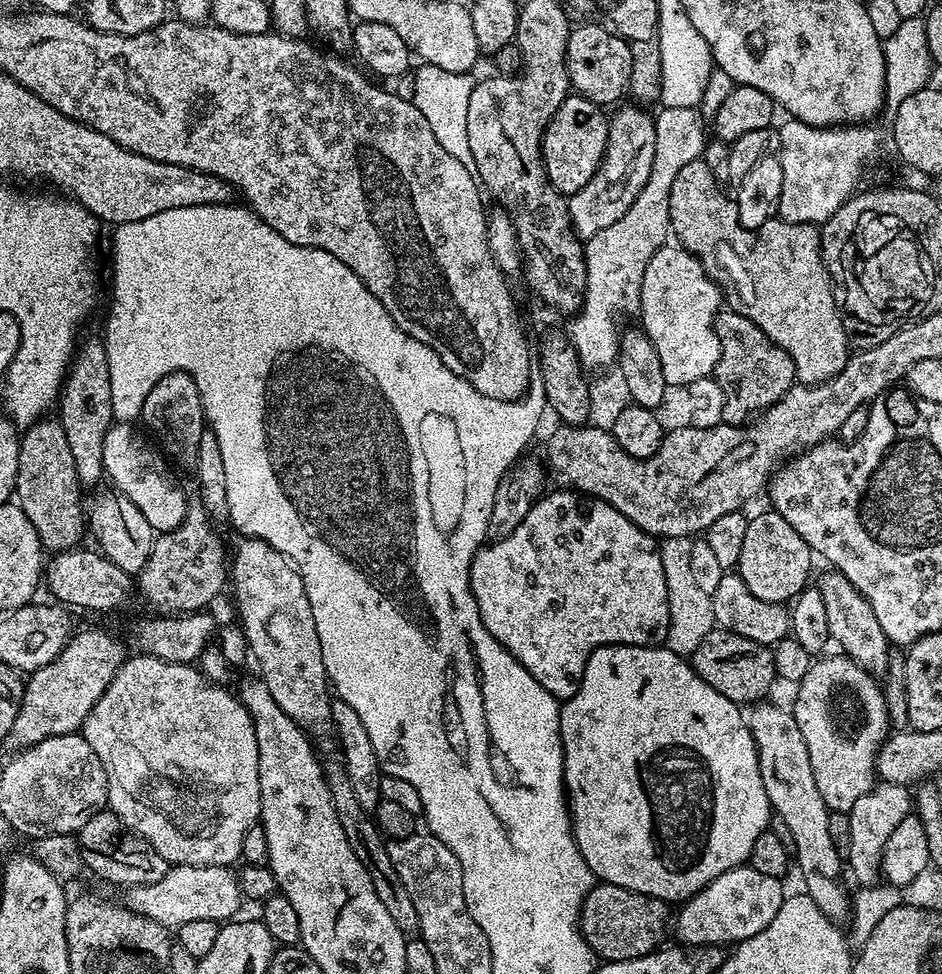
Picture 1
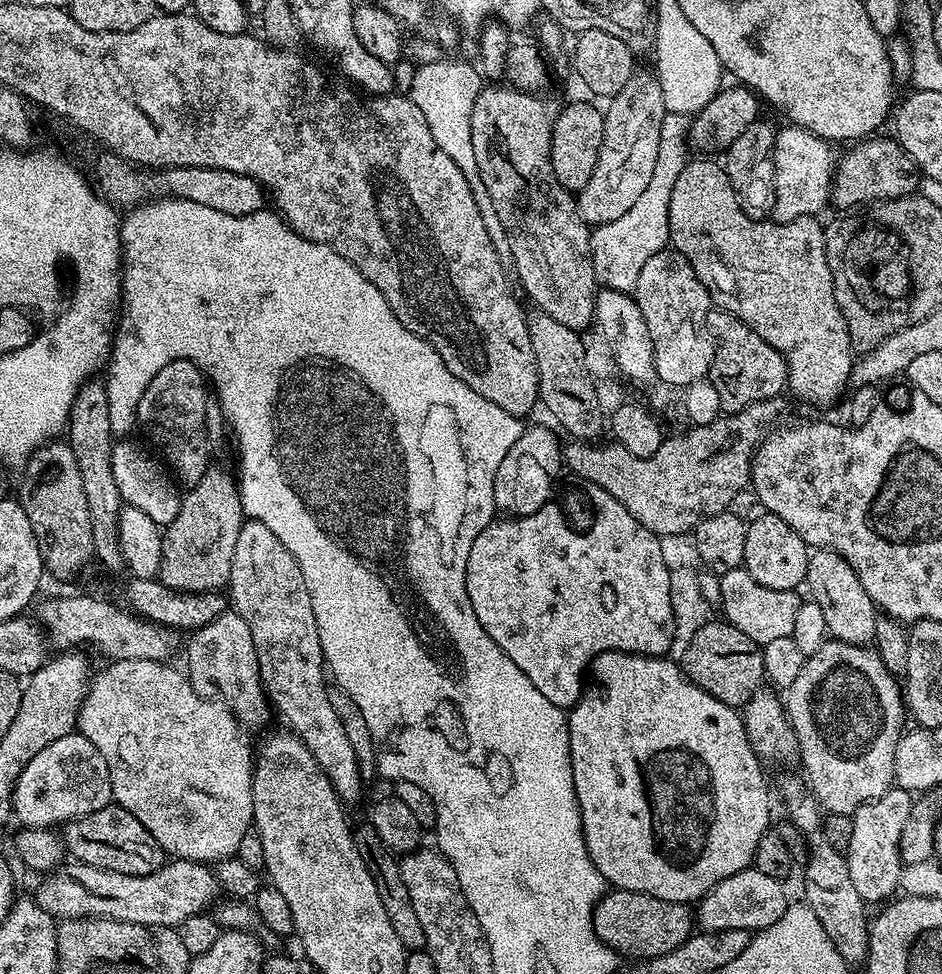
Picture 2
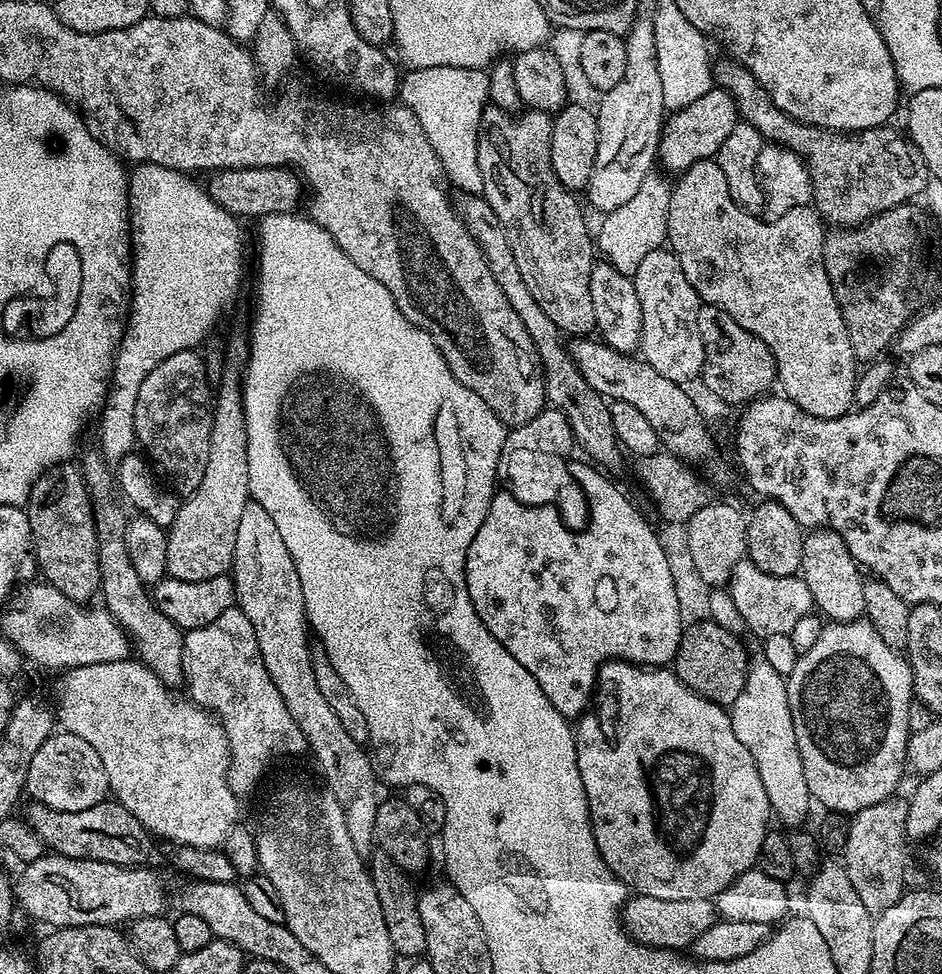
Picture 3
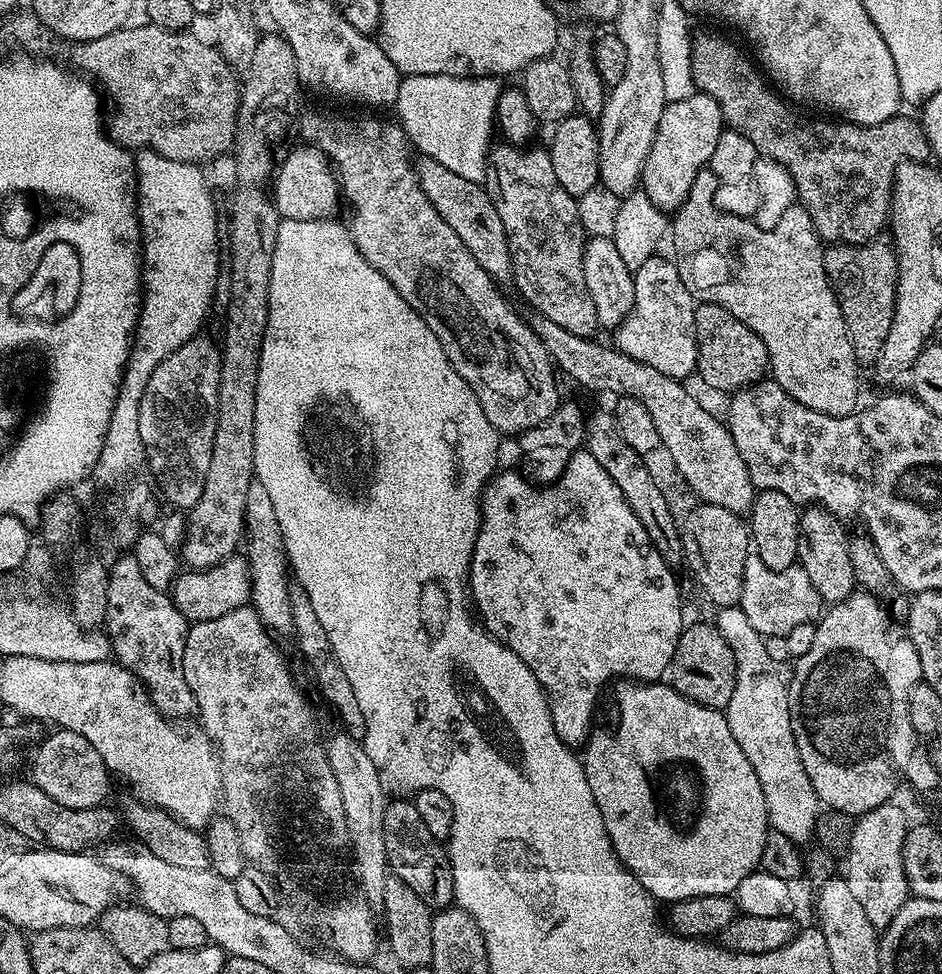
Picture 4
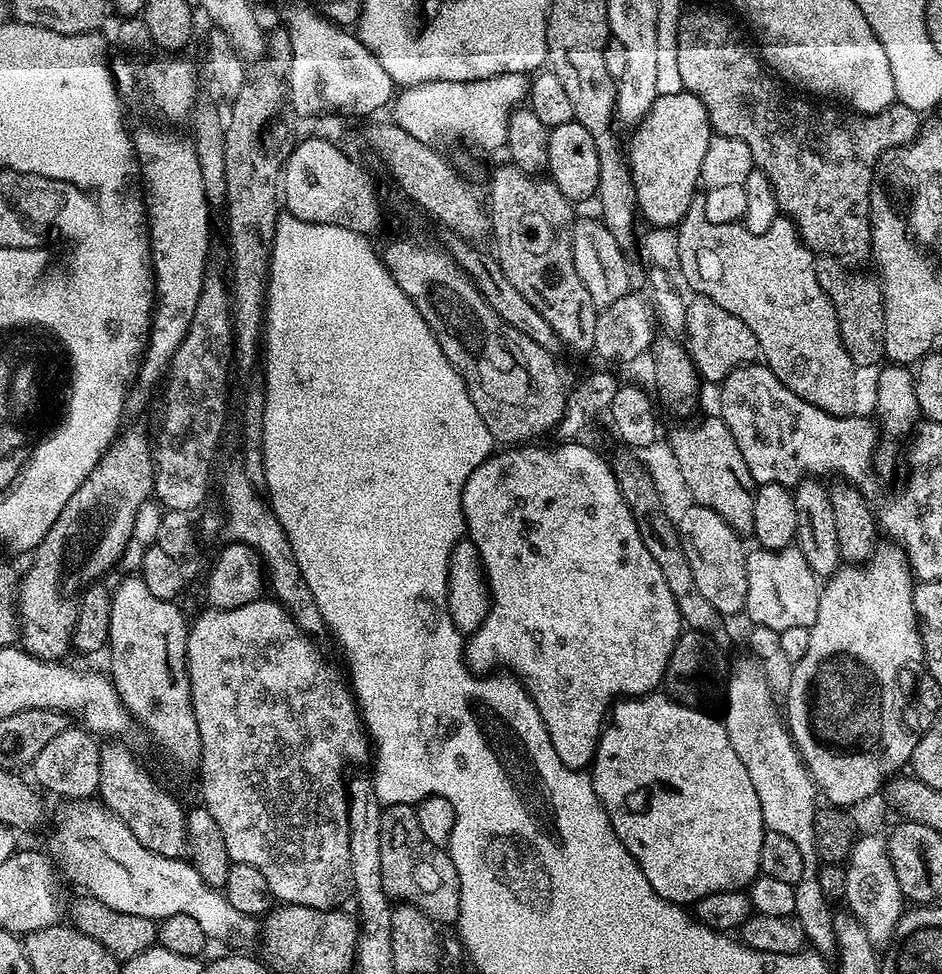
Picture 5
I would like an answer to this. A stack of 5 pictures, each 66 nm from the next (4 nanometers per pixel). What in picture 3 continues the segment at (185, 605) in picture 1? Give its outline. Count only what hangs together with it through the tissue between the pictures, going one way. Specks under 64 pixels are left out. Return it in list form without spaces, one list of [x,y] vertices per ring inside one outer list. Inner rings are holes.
[[[236,332],[224,352],[224,373],[214,388],[210,452],[198,488],[183,497],[174,522],[166,529],[168,575],[186,582],[202,582],[232,571],[234,542],[238,542],[238,522],[250,499],[250,462],[246,462],[246,414],[243,375],[248,363],[249,337]]]

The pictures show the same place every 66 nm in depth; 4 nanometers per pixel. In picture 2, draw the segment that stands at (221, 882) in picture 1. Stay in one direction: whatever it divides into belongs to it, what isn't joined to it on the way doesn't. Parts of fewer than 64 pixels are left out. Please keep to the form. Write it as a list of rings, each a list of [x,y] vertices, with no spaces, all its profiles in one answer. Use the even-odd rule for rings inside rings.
[[[169,859],[154,874],[118,874],[79,862],[68,862],[47,873],[40,884],[38,903],[54,918],[77,920],[83,916],[101,916],[131,924],[142,924],[149,930],[176,928],[194,914],[205,911],[208,903],[221,891],[213,869],[198,860]]]

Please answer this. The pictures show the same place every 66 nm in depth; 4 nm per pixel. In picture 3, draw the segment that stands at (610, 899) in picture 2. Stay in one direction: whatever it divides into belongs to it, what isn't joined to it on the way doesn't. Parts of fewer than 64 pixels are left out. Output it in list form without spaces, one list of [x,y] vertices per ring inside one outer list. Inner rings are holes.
[[[633,895],[625,900],[622,909],[622,923],[624,931],[638,944],[647,948],[663,948],[665,950],[691,949],[694,938],[710,926],[714,926],[718,919],[715,903],[709,898],[650,898],[649,896]]]

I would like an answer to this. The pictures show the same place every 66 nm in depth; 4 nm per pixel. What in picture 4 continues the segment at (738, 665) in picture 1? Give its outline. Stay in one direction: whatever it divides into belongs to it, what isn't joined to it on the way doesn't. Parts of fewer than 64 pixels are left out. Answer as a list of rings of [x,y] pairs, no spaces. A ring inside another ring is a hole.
[[[689,623],[680,633],[678,646],[674,646],[674,658],[668,667],[666,680],[678,694],[707,708],[724,710],[734,691],[735,668],[734,652],[722,638],[715,623]]]

